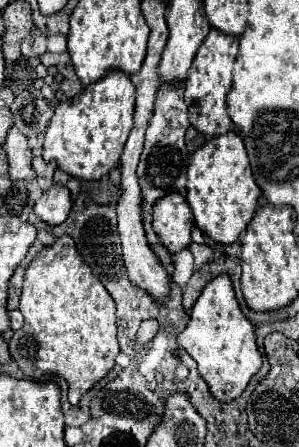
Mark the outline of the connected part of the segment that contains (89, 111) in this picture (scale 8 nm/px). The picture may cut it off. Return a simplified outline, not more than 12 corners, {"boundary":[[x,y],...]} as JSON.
{"boundary":[[108,70],[54,110],[44,160],[100,180],[132,130],[130,76]]}

